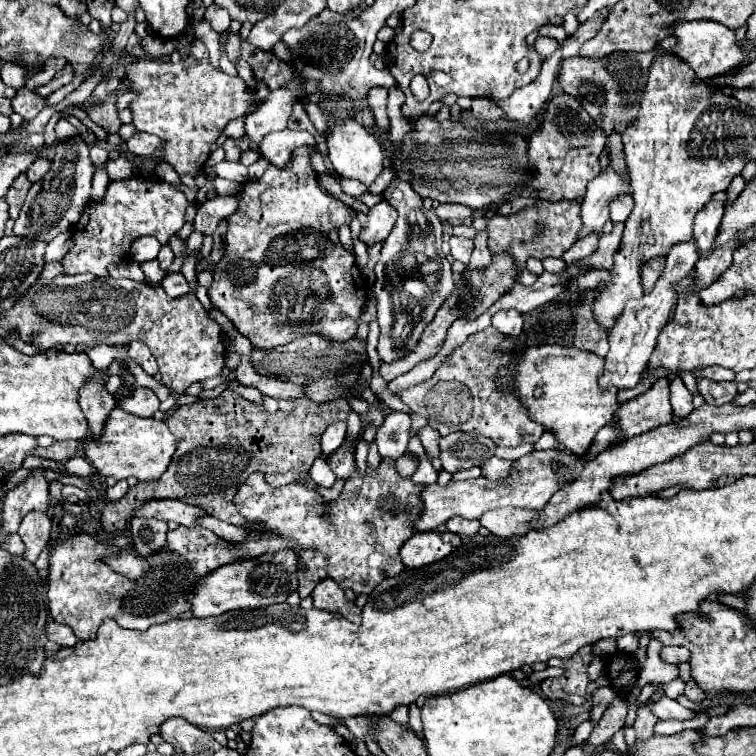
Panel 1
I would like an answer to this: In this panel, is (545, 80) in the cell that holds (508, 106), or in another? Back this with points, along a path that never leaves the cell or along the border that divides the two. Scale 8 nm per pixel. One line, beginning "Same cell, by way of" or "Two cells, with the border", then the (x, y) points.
Same cell, by way of (529, 90)

